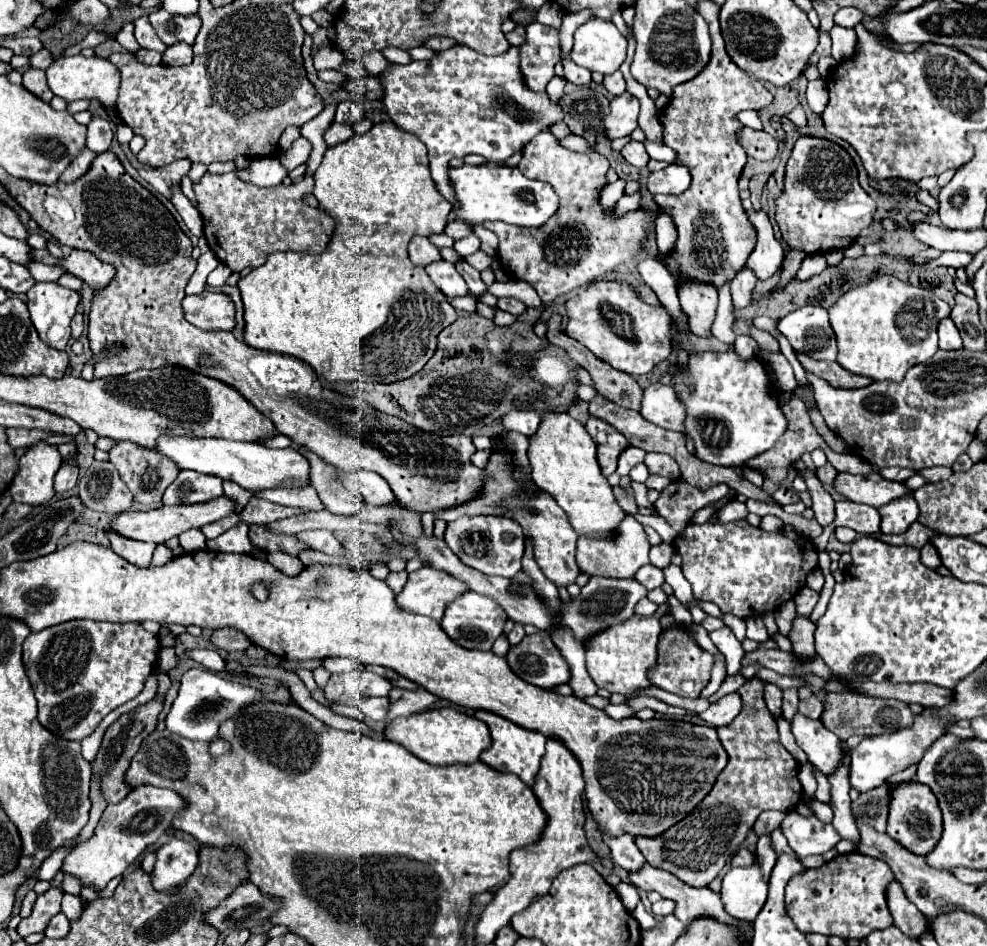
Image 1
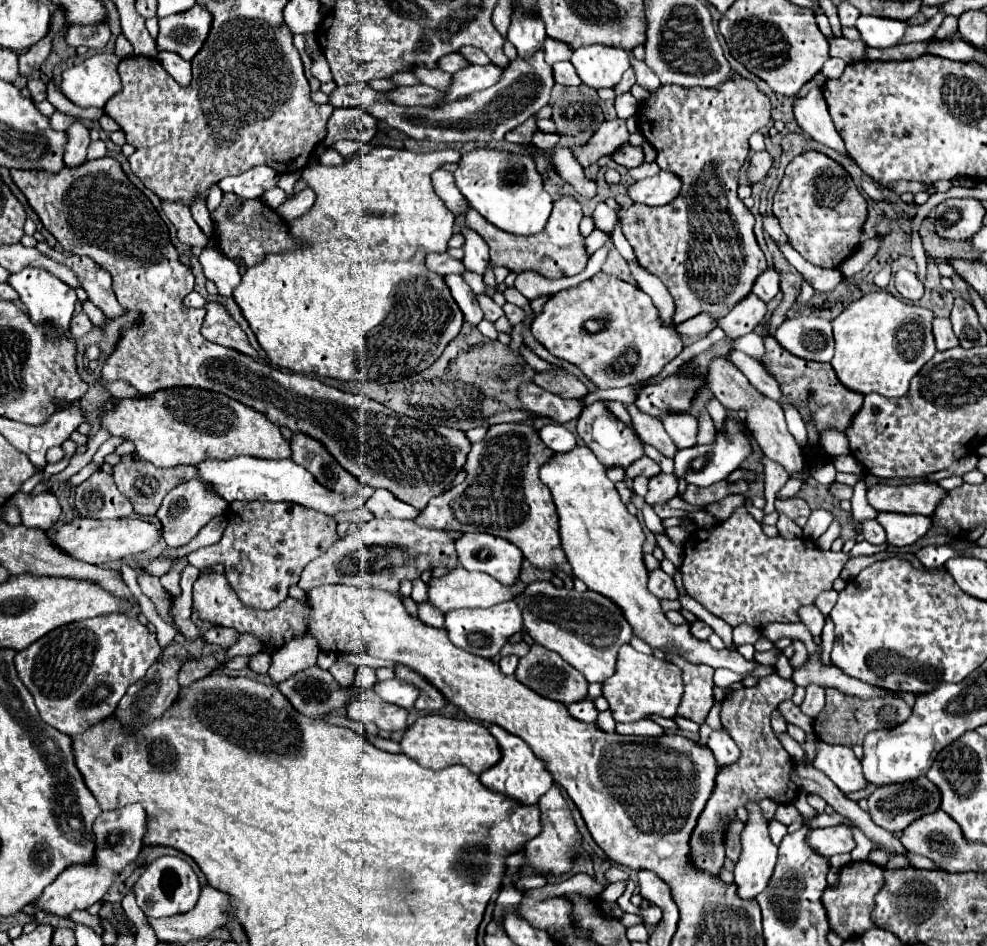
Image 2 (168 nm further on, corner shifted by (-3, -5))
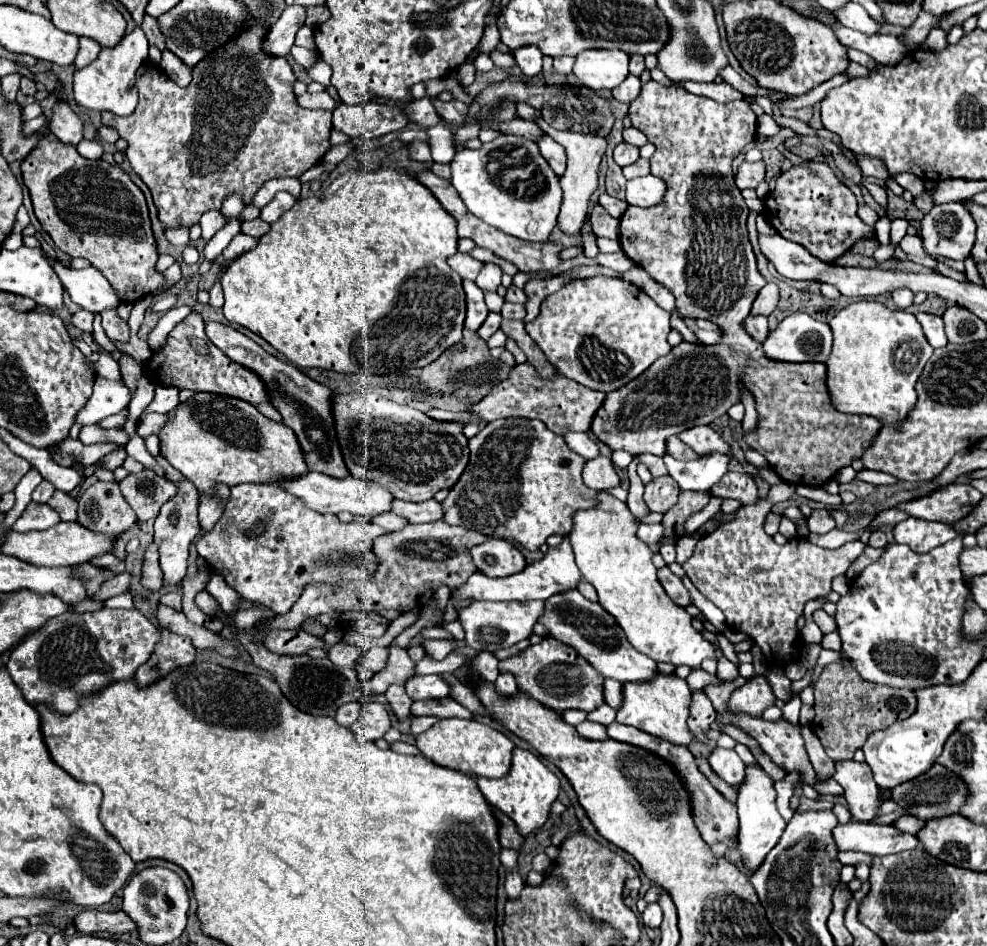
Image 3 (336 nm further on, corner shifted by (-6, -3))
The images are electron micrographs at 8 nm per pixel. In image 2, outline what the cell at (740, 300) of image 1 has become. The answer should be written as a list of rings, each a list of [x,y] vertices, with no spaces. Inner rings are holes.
[[[754,295],[742,299],[734,311],[730,311],[726,317],[718,319],[718,327],[726,333],[726,337],[742,337],[746,333],[752,333],[766,317],[766,303],[760,303],[760,299],[754,299]]]

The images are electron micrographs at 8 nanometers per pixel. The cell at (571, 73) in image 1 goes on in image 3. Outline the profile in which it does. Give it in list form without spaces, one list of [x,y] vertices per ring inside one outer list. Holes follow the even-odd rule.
[[[555,57],[553,69],[559,75],[569,75],[569,73],[573,73],[573,63],[575,63],[573,57]]]

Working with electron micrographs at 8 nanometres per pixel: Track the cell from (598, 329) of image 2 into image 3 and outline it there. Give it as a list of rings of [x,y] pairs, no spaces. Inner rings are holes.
[[[603,275],[571,281],[557,293],[549,295],[541,305],[541,313],[533,321],[529,321],[525,329],[547,355],[547,359],[565,377],[581,383],[583,387],[603,393],[621,389],[623,385],[639,377],[645,369],[649,369],[653,361],[671,353],[673,349],[667,341],[667,335],[671,331],[671,311],[659,307],[645,291],[641,291],[633,283]]]

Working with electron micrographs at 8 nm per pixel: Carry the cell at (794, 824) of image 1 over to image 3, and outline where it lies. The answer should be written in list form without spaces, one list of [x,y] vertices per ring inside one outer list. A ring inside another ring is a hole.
[[[839,823],[833,829],[833,839],[841,851],[863,851],[871,855],[891,855],[917,847],[917,837],[897,831],[891,825],[871,823]]]

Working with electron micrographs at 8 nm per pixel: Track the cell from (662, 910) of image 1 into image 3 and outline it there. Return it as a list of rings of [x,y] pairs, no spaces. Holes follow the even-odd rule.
[[[649,903],[647,909],[641,913],[641,919],[643,919],[643,925],[647,927],[659,927],[661,925],[661,907],[657,903]]]

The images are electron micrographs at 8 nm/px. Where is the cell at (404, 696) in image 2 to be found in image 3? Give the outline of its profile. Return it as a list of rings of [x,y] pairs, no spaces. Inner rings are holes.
[[[415,675],[407,679],[403,687],[405,687],[405,693],[411,697],[411,701],[449,695],[449,685],[439,675]]]

